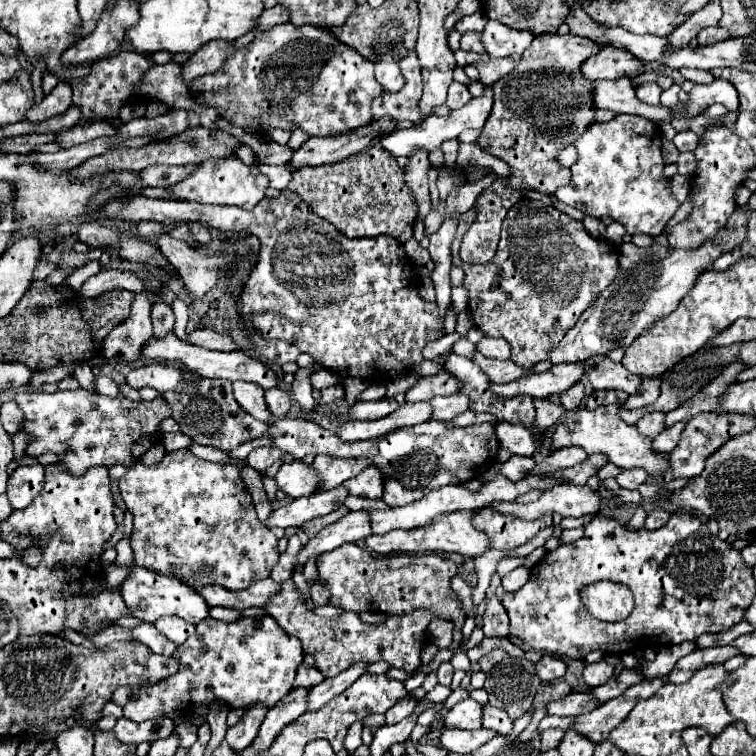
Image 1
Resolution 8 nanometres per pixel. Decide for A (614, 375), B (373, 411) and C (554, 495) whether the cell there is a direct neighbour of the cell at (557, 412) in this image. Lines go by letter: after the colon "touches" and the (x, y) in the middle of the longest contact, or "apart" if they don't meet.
A: apart
B: apart
C: apart

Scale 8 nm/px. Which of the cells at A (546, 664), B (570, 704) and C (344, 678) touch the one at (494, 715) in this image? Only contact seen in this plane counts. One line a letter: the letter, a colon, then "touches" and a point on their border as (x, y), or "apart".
A: apart
B: apart
C: apart

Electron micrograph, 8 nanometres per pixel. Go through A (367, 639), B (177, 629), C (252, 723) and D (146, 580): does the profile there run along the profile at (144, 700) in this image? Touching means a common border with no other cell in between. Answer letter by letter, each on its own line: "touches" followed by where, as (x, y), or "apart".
A: touches (287, 631)
B: touches (188, 637)
C: touches (259, 704)
D: touches (202, 620)

